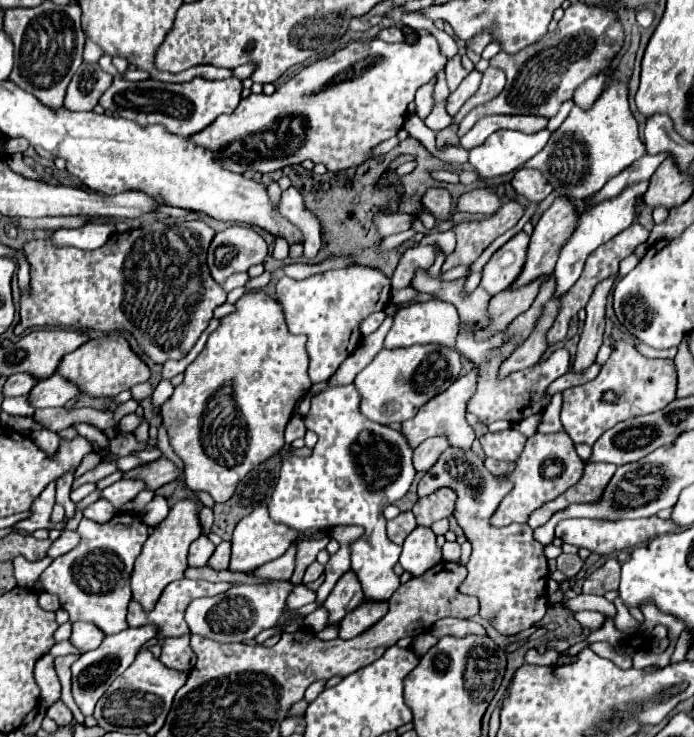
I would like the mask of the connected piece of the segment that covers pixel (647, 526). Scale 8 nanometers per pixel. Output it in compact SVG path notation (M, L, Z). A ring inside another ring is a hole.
M658 516L652 518L640 518L640 520L590 520L590 518L570 518L570 520L560 520L556 524L556 538L562 538L566 544L574 544L578 548L588 548L594 554L612 554L620 552L624 548L636 546L646 542L648 538L666 534L676 530L676 524L672 520L660 520Z

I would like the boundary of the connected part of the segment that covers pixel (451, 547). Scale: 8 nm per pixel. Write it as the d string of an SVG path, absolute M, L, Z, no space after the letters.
M446 541L442 547L442 557L449 562L457 561L461 556L461 547L455 542Z

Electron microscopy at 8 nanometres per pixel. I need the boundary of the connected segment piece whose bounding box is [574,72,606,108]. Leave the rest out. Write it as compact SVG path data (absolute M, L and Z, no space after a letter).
M604 72L602 74L598 74L598 76L592 76L592 78L588 78L578 90L576 90L576 94L574 94L574 102L578 104L578 106L582 106L582 108L590 108L594 102L596 102L596 98L600 96L600 92L602 92L602 88L604 88Z

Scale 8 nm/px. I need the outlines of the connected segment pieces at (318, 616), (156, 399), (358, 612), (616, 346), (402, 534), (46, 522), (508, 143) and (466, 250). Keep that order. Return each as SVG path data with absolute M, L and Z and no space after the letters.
M318 608L318 610L314 610L310 616L304 618L304 624L306 624L308 628L312 628L314 632L320 632L320 630L326 626L326 620L328 620L328 612L326 612L324 608Z
M162 380L162 382L156 386L156 390L154 390L154 394L152 394L152 408L154 408L154 414L160 414L162 404L172 396L172 392L174 392L174 386L170 384L170 380Z
M362 602L340 622L338 638L350 640L374 626L388 612L388 602Z
M614 340L612 354L600 374L582 386L562 392L562 426L574 444L594 444L606 430L618 422L656 412L668 406L676 396L676 368L672 360L652 360L642 356L632 342Z
M402 512L394 520L388 520L388 538L394 544L404 544L406 536L416 528L416 520L412 512Z
M56 482L48 484L48 488L44 488L44 492L36 498L36 502L32 504L32 516L28 520L22 520L14 525L15 528L28 530L30 534L36 532L38 528L48 528L48 530L64 530L66 522L50 522L50 514L52 514L52 506L54 506L54 496L56 496Z
M514 130L494 132L480 148L470 150L470 164L484 180L504 176L522 168L548 142L550 132L542 130L534 136Z
M516 200L504 202L504 206L490 218L474 220L474 222L462 222L454 228L456 232L456 250L446 256L442 264L442 272L448 272L454 266L460 264L474 264L478 256L506 230L514 228L518 220L524 214L524 206Z

